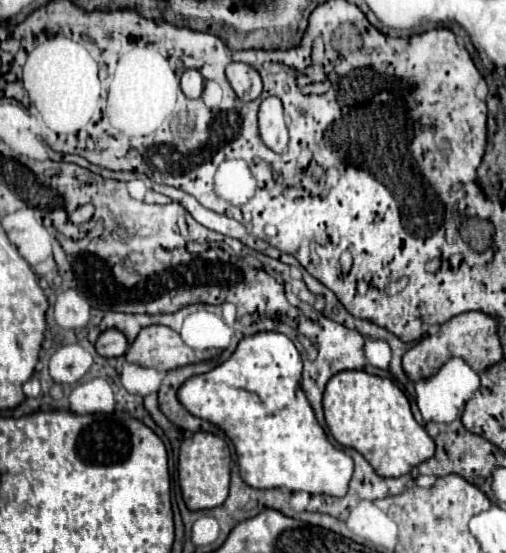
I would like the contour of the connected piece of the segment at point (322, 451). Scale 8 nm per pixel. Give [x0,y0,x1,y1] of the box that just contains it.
[179,331,353,497]

